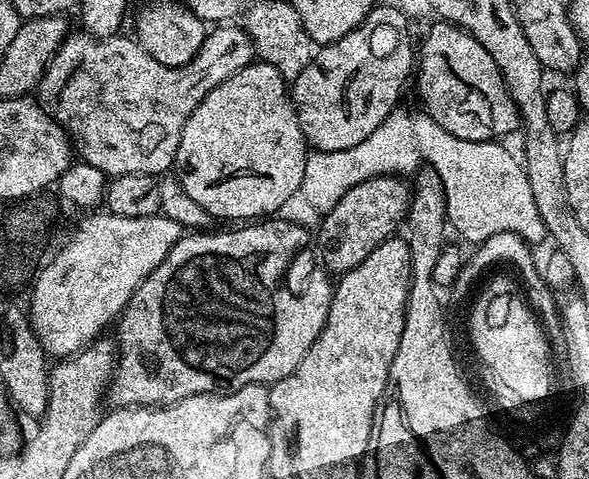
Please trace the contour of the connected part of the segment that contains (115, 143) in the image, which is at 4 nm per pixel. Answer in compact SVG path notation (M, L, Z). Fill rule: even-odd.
M238 24L215 25L207 33L200 52L196 52L194 59L183 66L165 66L160 64L160 60L152 60L152 56L148 56L148 52L144 52L144 48L133 37L111 36L101 39L86 32L71 33L38 83L37 97L50 117L66 131L77 157L92 164L92 168L100 168L100 172L107 176L165 175L173 167L184 124L188 124L188 116L196 112L196 104L200 104L200 100L204 100L204 96L208 96L216 84L228 80L228 76L255 61L254 41L241 25L234 25Z

